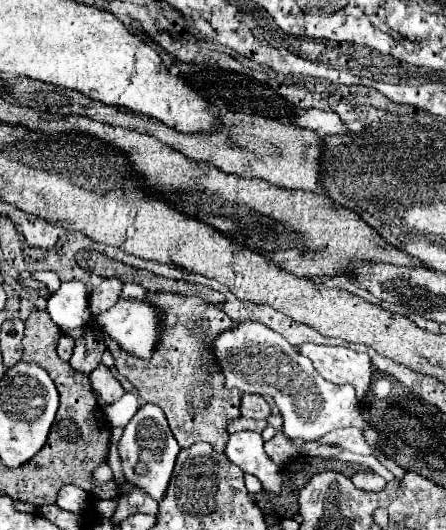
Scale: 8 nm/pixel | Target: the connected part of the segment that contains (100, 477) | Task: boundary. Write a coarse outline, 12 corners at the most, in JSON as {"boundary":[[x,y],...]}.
{"boundary":[[101,463],[94,473],[98,486],[111,481],[113,473],[107,463]]}

